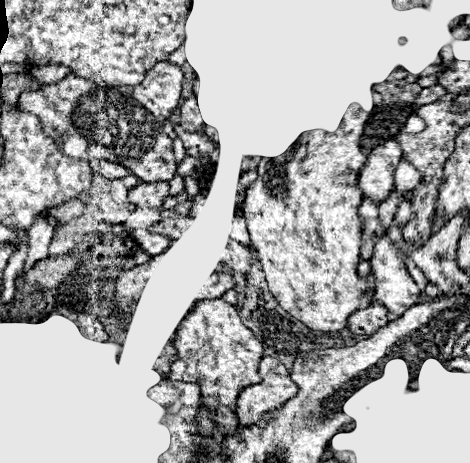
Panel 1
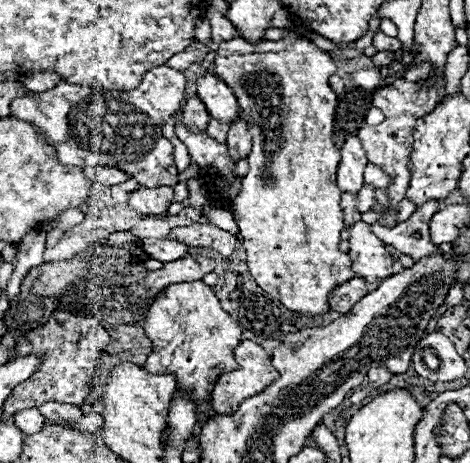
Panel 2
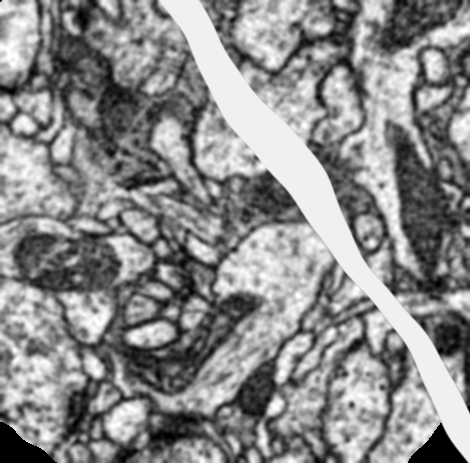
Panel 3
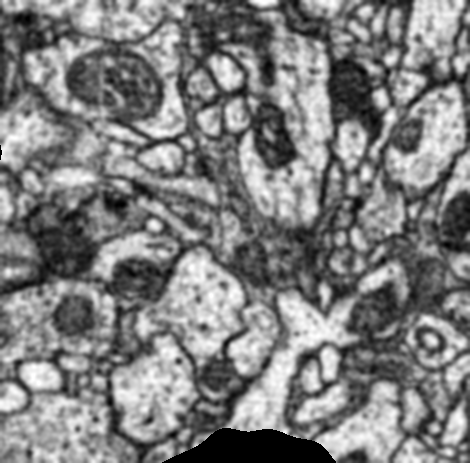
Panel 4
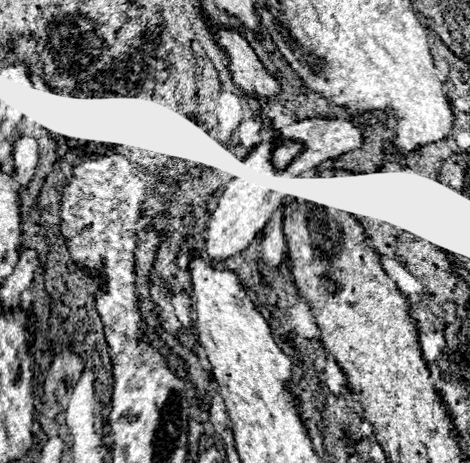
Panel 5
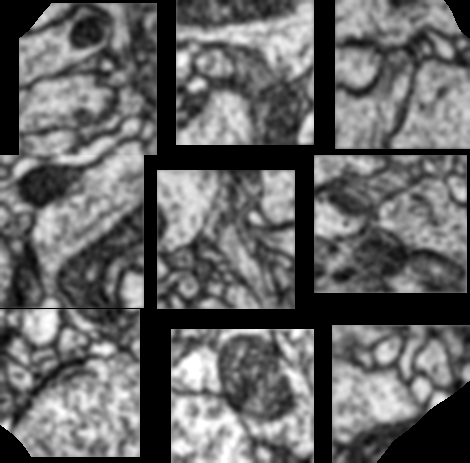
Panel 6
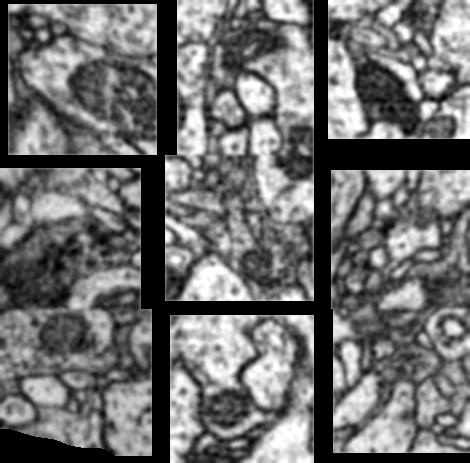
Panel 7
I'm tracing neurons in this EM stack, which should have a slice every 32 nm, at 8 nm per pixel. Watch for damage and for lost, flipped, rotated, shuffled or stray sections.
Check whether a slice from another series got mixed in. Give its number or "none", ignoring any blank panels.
5

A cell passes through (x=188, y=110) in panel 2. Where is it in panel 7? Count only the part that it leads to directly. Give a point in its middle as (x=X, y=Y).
(x=225, y=107)

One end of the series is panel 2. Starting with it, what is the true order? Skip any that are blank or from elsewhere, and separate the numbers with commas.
2, 1, 3, 6, 4, 7

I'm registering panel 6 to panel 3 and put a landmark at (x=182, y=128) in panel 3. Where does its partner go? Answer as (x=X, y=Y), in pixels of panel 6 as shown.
(x=328, y=202)

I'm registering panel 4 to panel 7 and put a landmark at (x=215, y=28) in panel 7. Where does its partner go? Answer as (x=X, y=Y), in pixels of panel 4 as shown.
(x=188, y=10)

